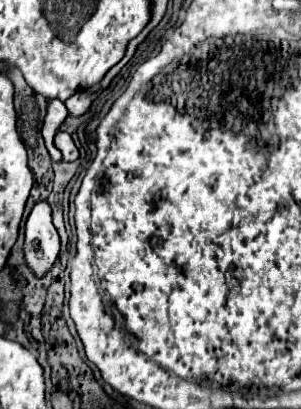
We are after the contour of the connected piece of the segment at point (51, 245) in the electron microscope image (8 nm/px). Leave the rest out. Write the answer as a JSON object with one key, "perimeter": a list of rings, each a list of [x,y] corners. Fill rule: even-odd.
{"perimeter":[[[47,202],[35,204],[25,224],[23,254],[27,266],[37,278],[43,278],[47,272],[51,272],[53,264],[57,262],[59,250],[61,238],[57,228],[53,226],[51,206]]]}

